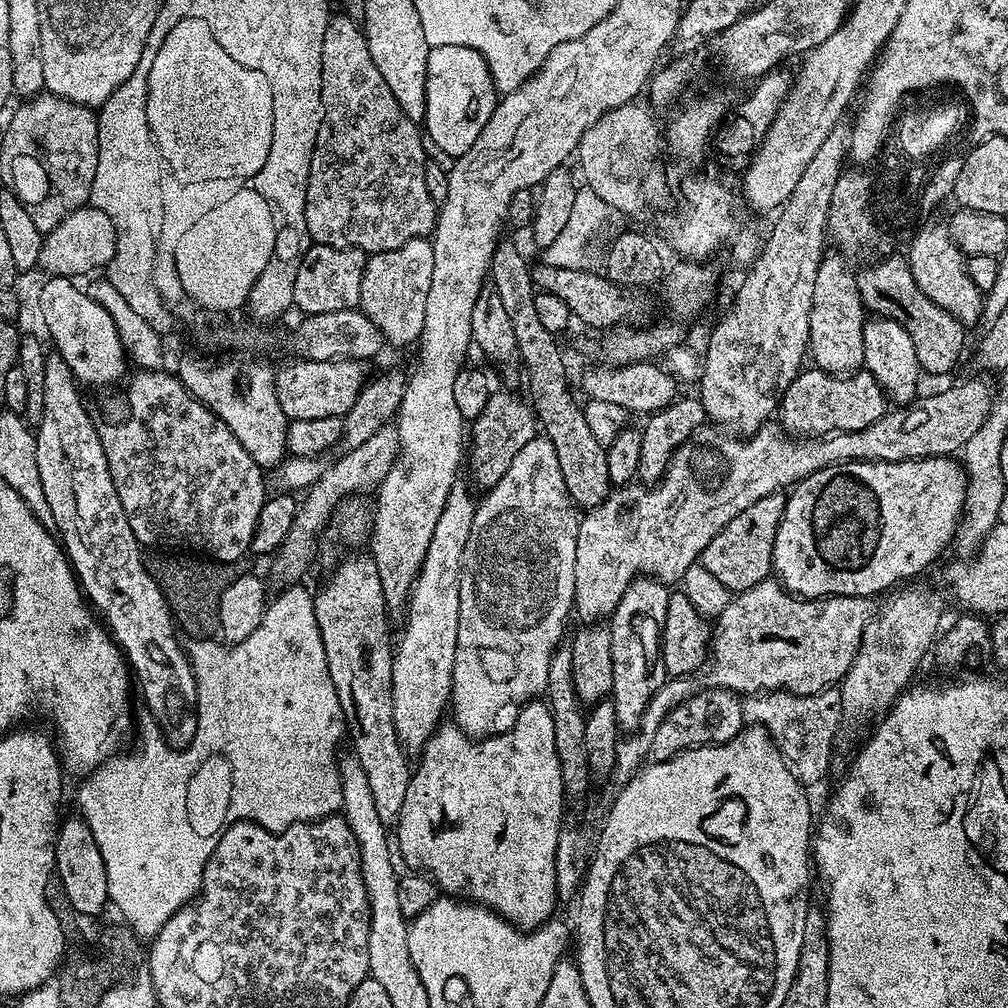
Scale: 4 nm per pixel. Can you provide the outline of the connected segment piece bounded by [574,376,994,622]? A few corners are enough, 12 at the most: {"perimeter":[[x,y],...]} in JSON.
{"perimeter":[[977,377],[866,428],[747,438],[695,428],[651,486],[580,516],[575,615],[633,580],[683,581],[758,498],[828,465],[959,453]]}

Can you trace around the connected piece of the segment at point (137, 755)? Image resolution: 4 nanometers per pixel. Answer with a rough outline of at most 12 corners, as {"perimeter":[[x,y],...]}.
{"perimeter":[[314,596],[196,638],[196,733],[151,718],[79,781],[141,938],[231,819],[342,809],[346,736]]}

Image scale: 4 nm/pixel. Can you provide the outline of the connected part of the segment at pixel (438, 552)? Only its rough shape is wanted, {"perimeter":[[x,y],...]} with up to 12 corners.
{"perimeter":[[453,486],[392,653],[394,730],[419,754],[452,699],[477,501]]}

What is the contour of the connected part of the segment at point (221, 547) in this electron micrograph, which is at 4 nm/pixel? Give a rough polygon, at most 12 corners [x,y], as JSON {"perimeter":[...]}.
{"perimeter":[[167,370],[104,404],[141,546],[236,564],[265,469]]}

